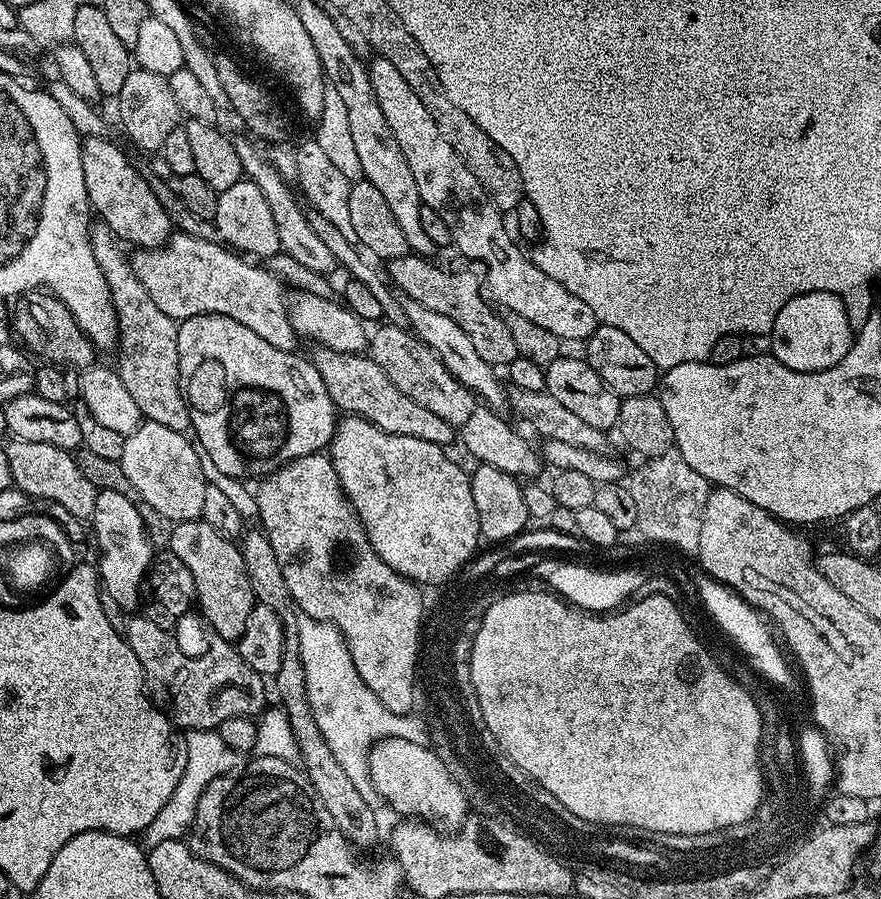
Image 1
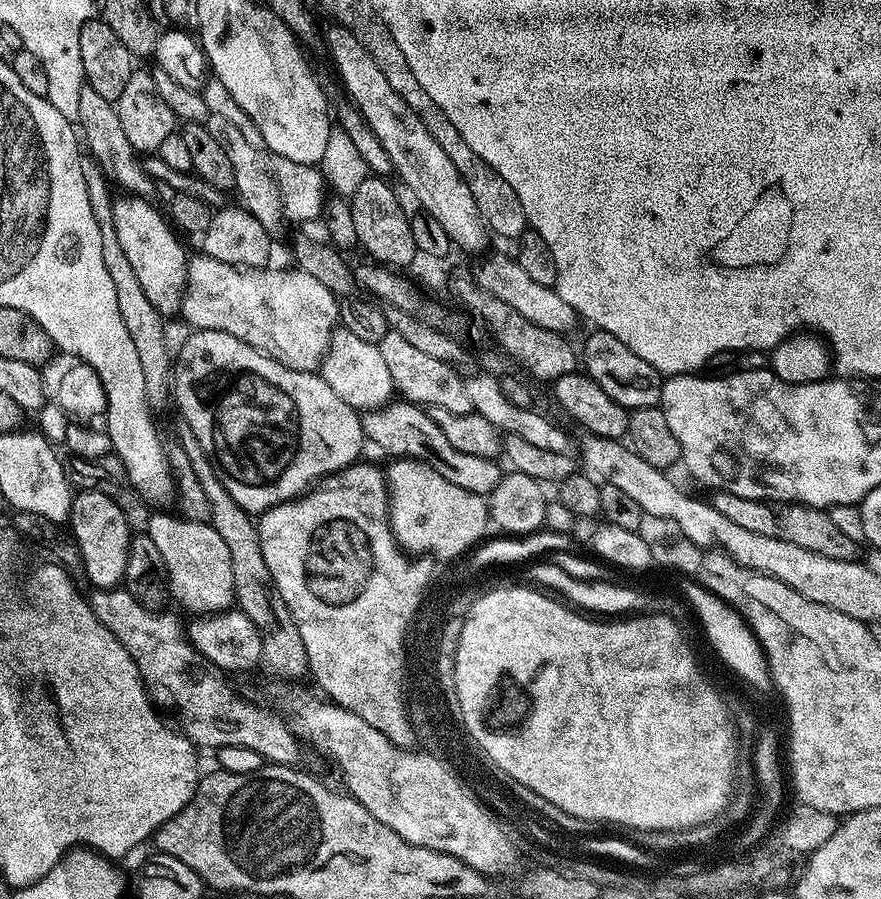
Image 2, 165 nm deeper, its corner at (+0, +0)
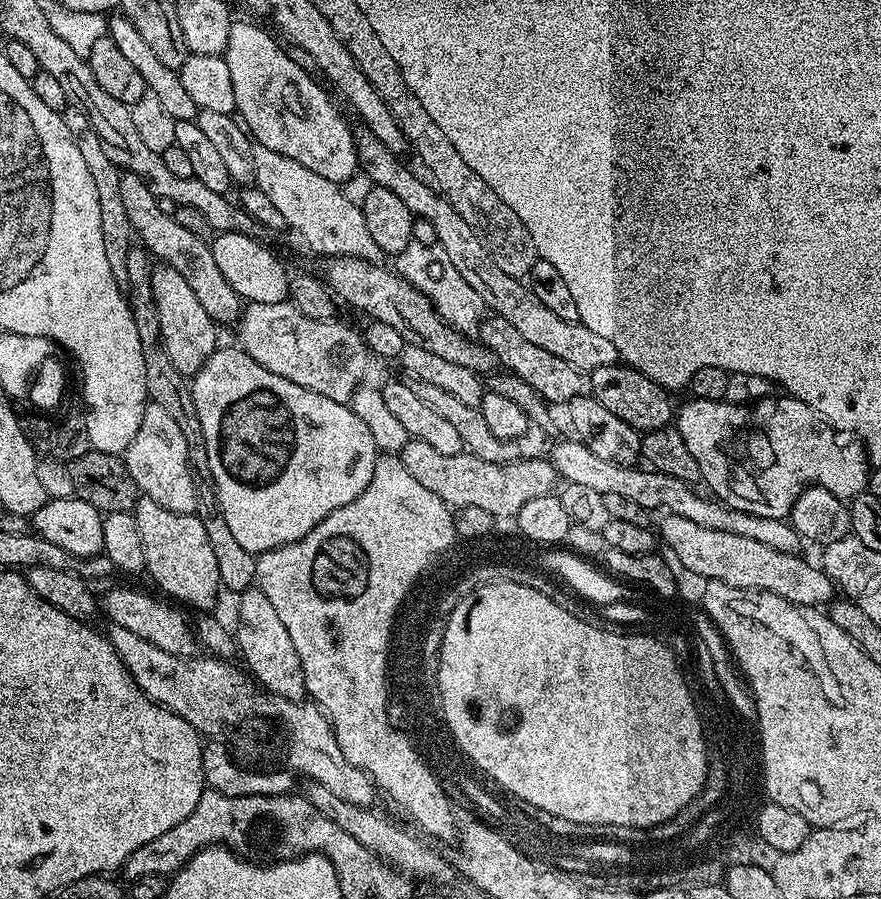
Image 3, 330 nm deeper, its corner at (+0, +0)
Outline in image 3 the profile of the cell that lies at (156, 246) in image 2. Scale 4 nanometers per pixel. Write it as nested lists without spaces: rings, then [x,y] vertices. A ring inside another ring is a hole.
[[[161,263],[153,267],[152,285],[154,306],[158,310],[158,323],[162,325],[162,342],[166,346],[166,354],[170,354],[170,362],[174,362],[174,370],[181,372],[185,378],[191,378],[218,347],[217,325],[202,308],[197,295],[190,290],[189,283],[170,265]]]

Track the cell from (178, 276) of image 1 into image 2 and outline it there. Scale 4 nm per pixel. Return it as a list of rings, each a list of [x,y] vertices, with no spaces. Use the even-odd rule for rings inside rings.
[[[198,254],[189,259],[188,262],[188,286],[184,292],[184,306],[182,309],[182,317],[191,327],[196,330],[222,330],[222,334],[234,334],[234,338],[242,338],[242,342],[246,342],[246,346],[254,346],[254,350],[258,350],[262,354],[266,354],[270,358],[274,358],[282,366],[286,366],[290,370],[298,370],[299,372],[315,372],[319,373],[324,367],[324,357],[328,355],[328,348],[332,342],[332,336],[335,335],[340,321],[341,301],[335,292],[326,290],[326,286],[322,286],[322,282],[318,282],[318,278],[306,274],[295,266],[288,268],[272,268],[265,267],[263,270],[254,268],[235,268],[226,262],[218,262],[214,258]]]

